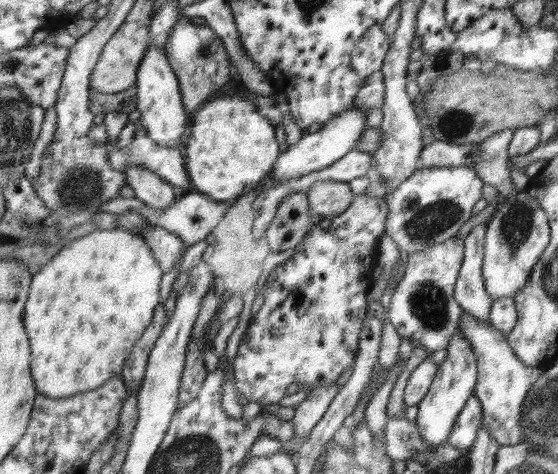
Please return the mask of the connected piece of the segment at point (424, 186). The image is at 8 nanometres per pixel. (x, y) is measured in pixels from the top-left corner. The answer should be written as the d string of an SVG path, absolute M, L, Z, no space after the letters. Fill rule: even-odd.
M470 166L417 168L408 179L383 198L388 208L385 234L390 236L404 253L422 252L436 242L458 235L458 230L472 214L474 205L483 198L483 182Z

